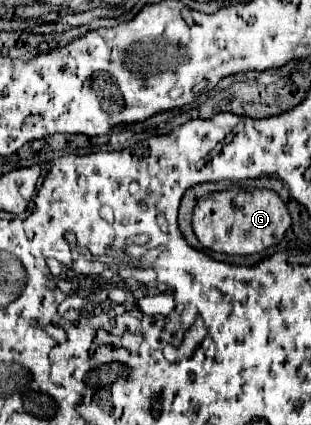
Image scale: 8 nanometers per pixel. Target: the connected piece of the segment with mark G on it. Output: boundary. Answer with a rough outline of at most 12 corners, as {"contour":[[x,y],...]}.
{"contour":[[267,188],[209,192],[193,232],[213,252],[255,254],[291,226]]}

